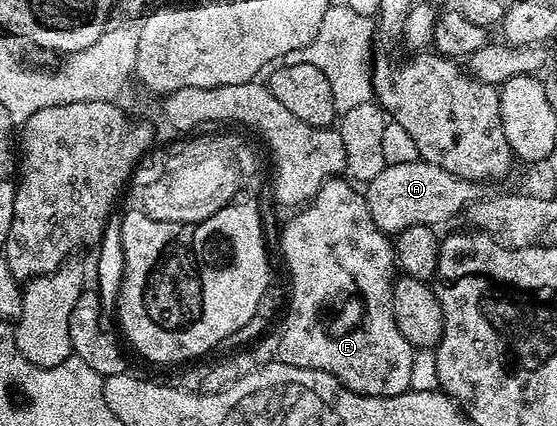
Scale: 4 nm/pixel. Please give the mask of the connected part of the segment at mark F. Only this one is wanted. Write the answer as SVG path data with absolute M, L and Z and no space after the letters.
M346 178L326 180L320 190L310 199L309 204L299 207L294 216L282 228L282 256L286 259L286 268L290 271L290 309L286 312L286 321L282 324L282 332L278 336L277 359L288 366L300 366L320 370L335 376L348 390L361 396L399 396L401 392L411 391L410 379L416 349L400 334L400 326L396 326L396 318L392 314L392 290L396 279L396 248L391 237L377 228L372 214L366 205L366 197Z

